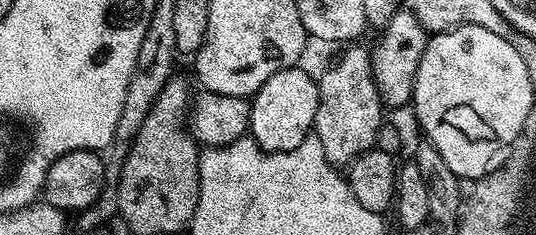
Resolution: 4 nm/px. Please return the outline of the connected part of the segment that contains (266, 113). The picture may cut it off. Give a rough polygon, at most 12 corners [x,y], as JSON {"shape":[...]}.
{"shape":[[303,66],[250,101],[250,139],[288,152],[312,135],[319,86]]}

